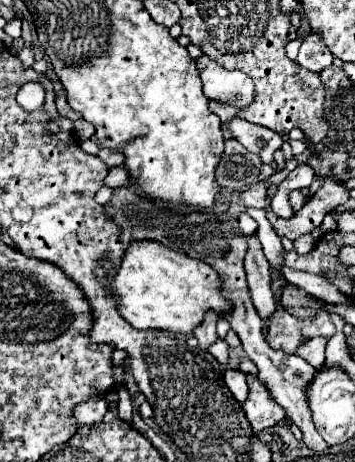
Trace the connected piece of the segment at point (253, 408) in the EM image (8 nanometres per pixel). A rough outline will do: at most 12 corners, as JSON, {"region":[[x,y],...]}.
{"region":[[247,375],[243,411],[261,433],[285,417],[257,377]]}

